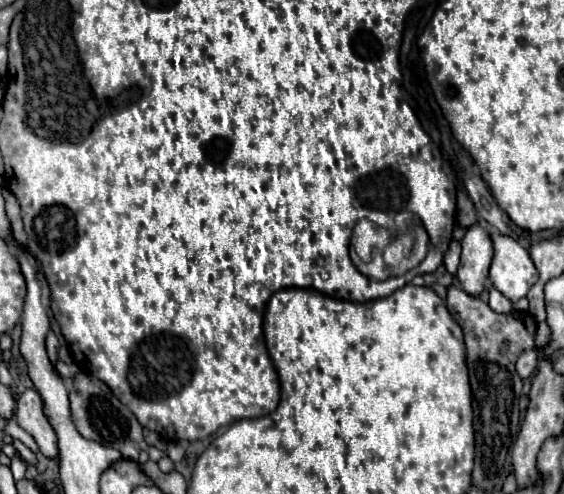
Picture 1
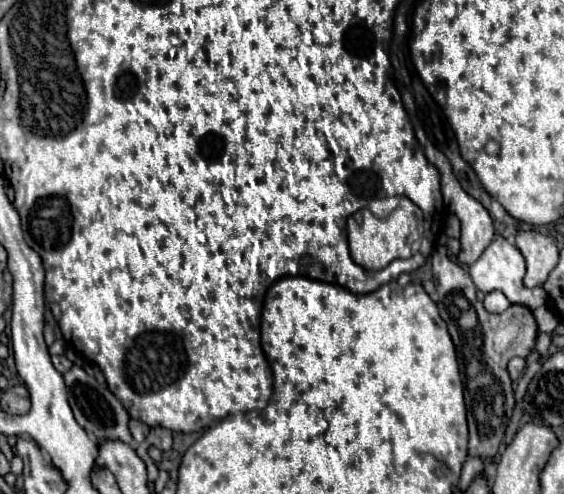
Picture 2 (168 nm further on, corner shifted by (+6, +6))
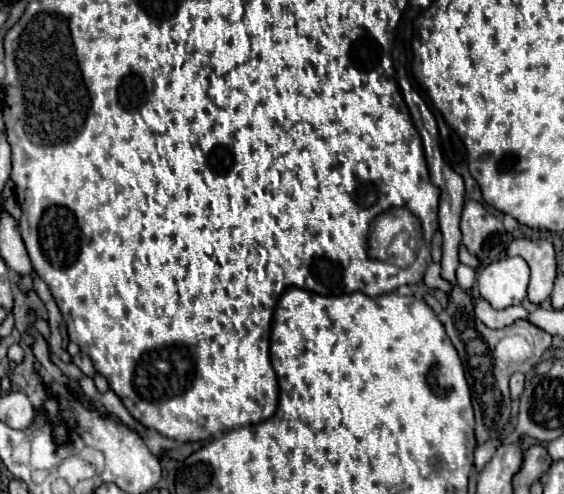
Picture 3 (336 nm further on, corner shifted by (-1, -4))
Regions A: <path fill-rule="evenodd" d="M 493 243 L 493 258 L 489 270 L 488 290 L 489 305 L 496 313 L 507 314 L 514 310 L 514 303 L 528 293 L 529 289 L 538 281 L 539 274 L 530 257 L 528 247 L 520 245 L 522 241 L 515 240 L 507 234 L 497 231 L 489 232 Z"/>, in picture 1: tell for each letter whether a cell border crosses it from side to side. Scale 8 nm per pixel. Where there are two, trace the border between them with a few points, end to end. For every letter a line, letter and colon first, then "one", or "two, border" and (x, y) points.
A: two, border (488, 283), (492, 283), (513, 303)

